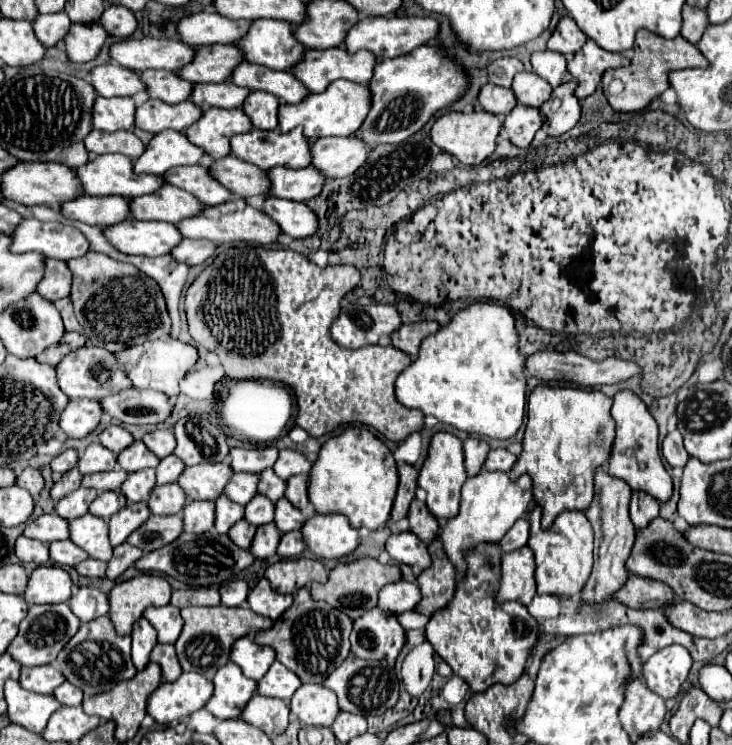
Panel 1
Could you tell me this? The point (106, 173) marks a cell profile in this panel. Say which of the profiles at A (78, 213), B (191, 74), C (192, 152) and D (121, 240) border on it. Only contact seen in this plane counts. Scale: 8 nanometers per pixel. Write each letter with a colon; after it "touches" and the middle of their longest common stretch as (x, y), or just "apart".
A: touches (106, 195)
B: apart
C: touches (143, 173)
D: apart

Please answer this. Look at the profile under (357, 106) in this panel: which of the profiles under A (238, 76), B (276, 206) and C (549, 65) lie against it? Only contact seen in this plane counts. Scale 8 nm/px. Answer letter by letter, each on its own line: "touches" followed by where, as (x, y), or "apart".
A: touches (294, 103)
B: apart
C: apart

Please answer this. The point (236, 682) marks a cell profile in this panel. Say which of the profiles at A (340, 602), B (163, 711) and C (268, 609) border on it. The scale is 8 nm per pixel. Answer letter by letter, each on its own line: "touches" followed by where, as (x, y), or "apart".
A: apart
B: touches (211, 694)
C: apart

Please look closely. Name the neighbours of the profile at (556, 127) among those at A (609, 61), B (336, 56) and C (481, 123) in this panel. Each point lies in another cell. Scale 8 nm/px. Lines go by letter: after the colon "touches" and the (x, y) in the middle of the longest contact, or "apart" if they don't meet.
A: touches (575, 88)
B: apart
C: apart

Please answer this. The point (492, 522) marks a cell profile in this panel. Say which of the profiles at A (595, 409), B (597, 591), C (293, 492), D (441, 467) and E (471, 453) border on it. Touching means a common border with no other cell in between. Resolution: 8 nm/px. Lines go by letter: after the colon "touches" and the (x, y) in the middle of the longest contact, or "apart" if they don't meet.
A: touches (522, 476)
B: apart
C: apart
D: touches (460, 499)
E: touches (475, 474)

